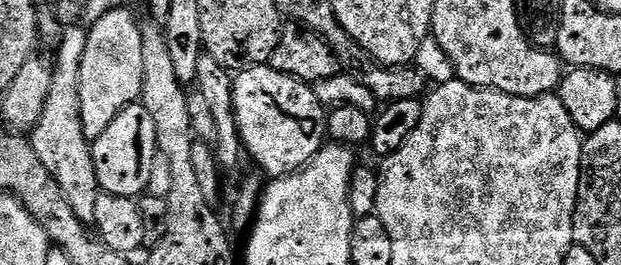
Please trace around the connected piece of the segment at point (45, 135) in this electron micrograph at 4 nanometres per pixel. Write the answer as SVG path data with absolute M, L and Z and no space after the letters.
M44 17L41 22L44 35L56 38L51 87L45 100L45 108L41 112L41 120L30 131L29 141L33 152L37 152L37 160L49 168L49 176L57 180L57 188L65 192L65 200L69 200L69 208L73 208L73 216L85 224L94 223L97 216L97 196L100 194L97 168L93 168L91 143L85 136L85 128L81 124L81 56L85 54L87 30L79 26L63 27L55 18Z

